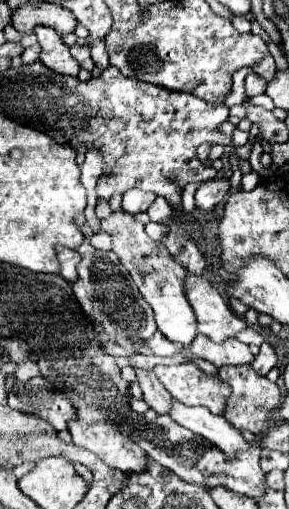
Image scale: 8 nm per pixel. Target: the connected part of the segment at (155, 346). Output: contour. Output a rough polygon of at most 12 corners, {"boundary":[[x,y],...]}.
{"boundary":[[160,331],[140,345],[140,353],[172,357],[182,345],[170,343]]}

